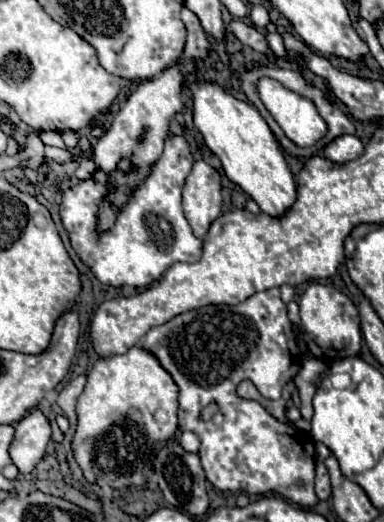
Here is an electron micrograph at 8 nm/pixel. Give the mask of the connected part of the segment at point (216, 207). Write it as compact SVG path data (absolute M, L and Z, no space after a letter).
M203 159L193 163L191 173L183 185L183 213L197 237L205 237L211 223L221 215L221 175Z

